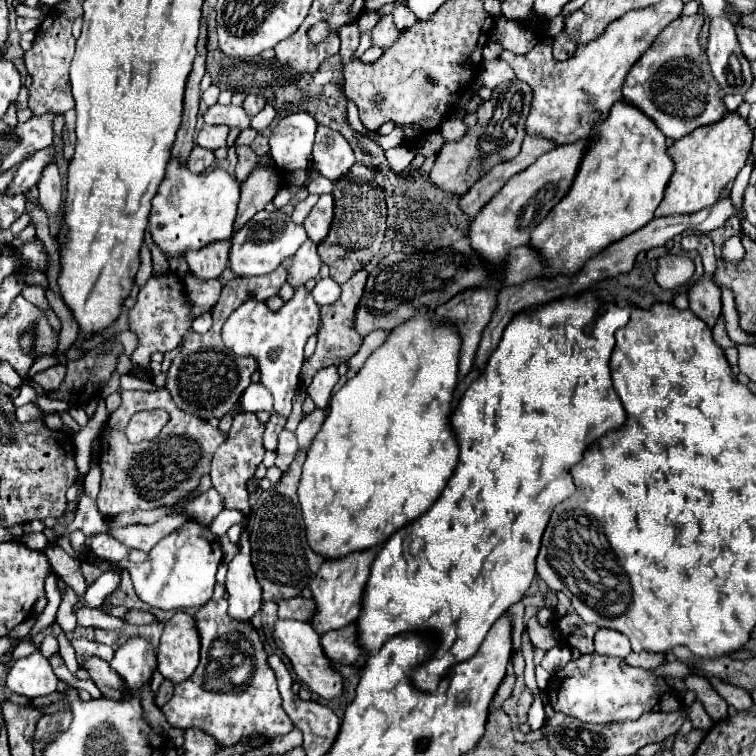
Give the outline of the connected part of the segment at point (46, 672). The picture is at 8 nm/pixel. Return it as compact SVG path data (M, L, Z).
M36 650L34 654L14 662L6 676L6 686L26 698L48 696L56 692L58 676L54 674L48 658L44 658L40 650Z

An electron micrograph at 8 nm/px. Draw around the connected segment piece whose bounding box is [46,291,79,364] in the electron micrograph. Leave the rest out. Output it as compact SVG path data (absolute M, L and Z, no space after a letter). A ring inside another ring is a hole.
M47 291L46 297L51 308L60 319L62 326L59 334L58 348L55 354L60 364L66 364L67 359L65 353L76 342L79 334L79 325L60 296L56 296L52 291Z

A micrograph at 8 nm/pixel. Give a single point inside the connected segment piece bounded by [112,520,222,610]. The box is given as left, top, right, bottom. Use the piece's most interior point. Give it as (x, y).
(180, 573)

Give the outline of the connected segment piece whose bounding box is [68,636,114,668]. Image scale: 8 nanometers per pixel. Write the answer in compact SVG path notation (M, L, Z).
M72 636L68 640L70 640L72 648L76 650L76 660L78 660L78 664L82 668L84 668L84 662L90 656L98 656L98 658L102 658L106 662L110 662L112 656L114 656L114 650L110 646L106 646L106 644L100 644L100 642L94 642L94 640L86 640L86 638L78 638L78 636Z

